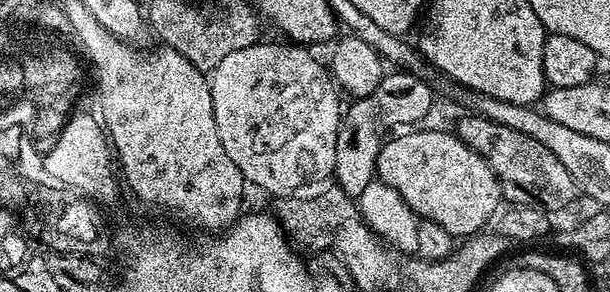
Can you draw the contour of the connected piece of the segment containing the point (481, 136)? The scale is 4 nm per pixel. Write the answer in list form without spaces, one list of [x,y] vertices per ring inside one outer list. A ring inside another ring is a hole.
[[[480,114],[464,115],[457,124],[457,134],[467,145],[495,172],[495,177],[499,180],[499,187],[503,189],[504,197],[515,204],[529,204],[535,210],[543,212],[567,210],[577,195],[577,185],[568,170],[558,161],[557,155],[552,150],[546,148],[545,144],[535,141],[529,134],[518,133],[517,130],[510,129],[509,126],[498,125],[497,122],[487,120]]]

